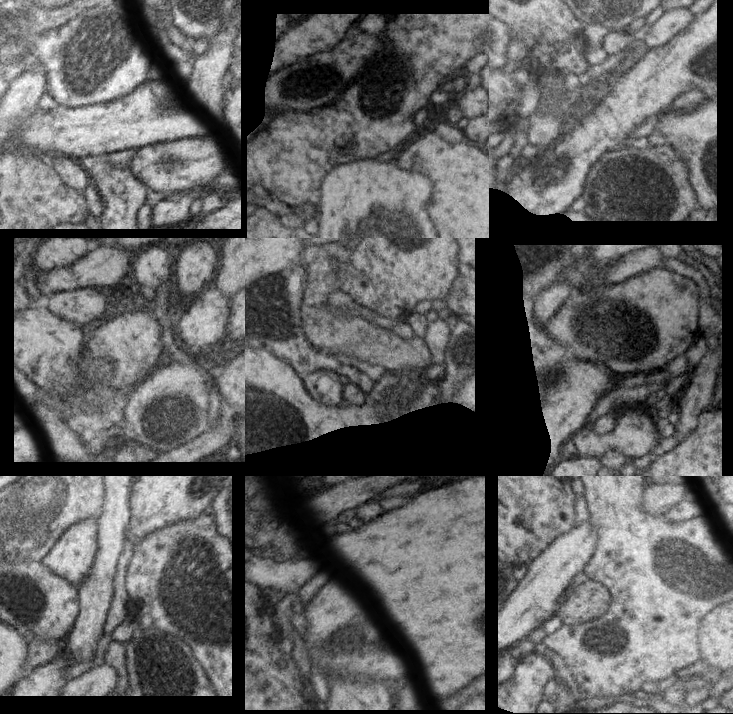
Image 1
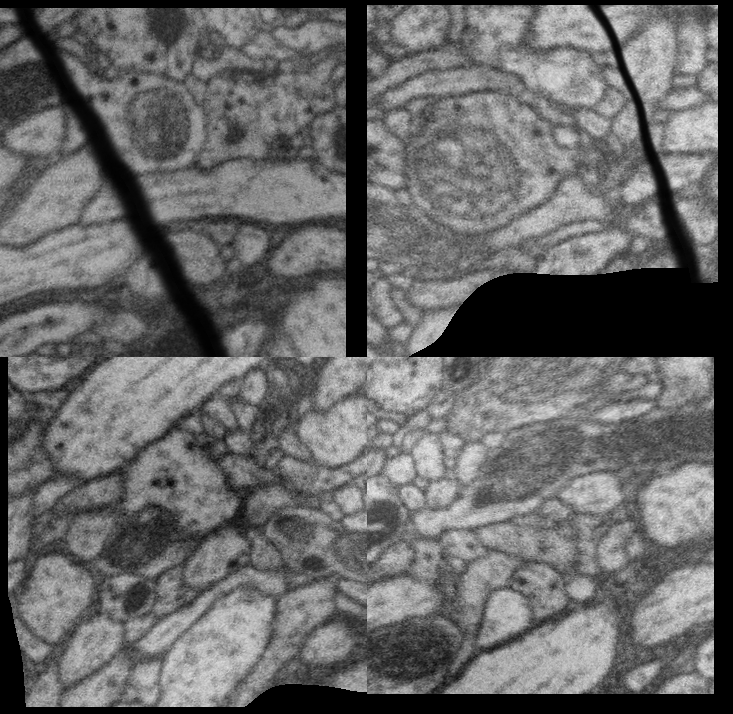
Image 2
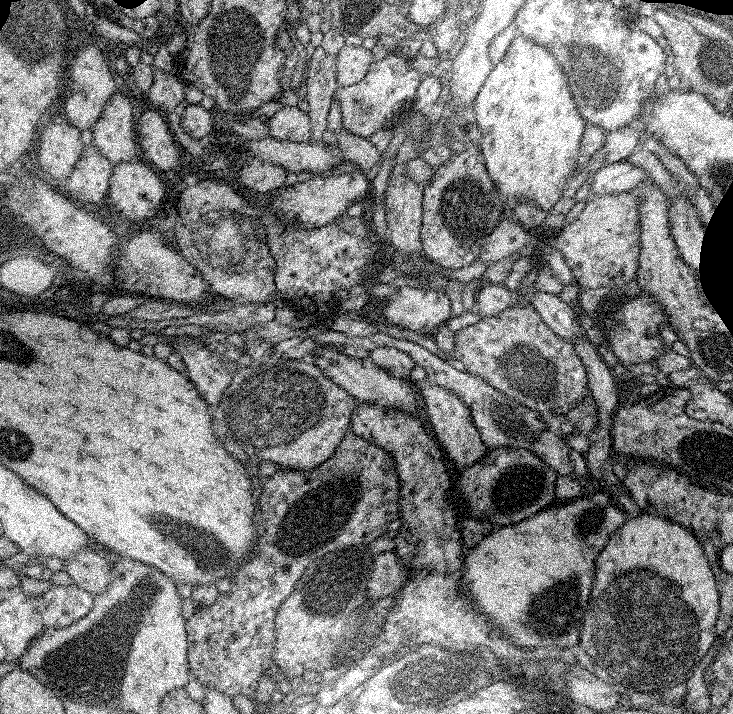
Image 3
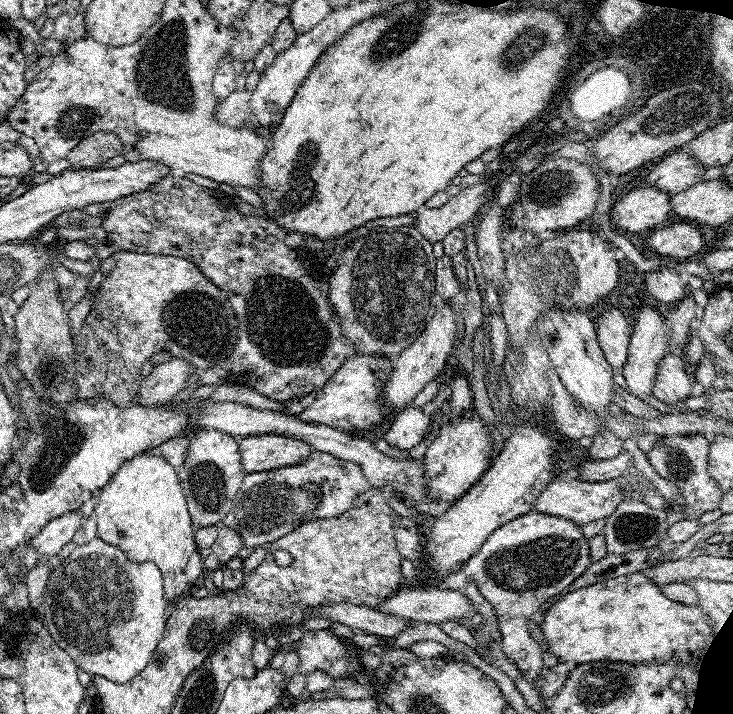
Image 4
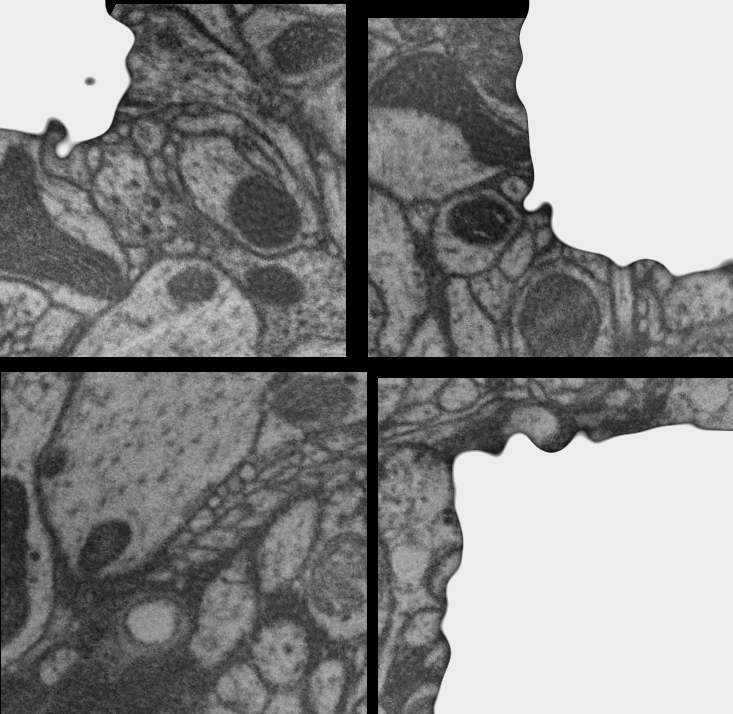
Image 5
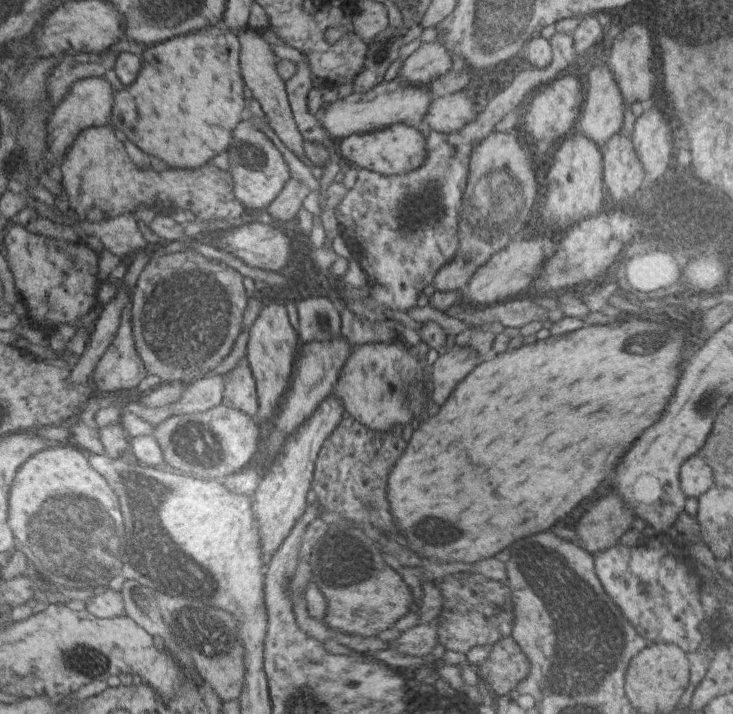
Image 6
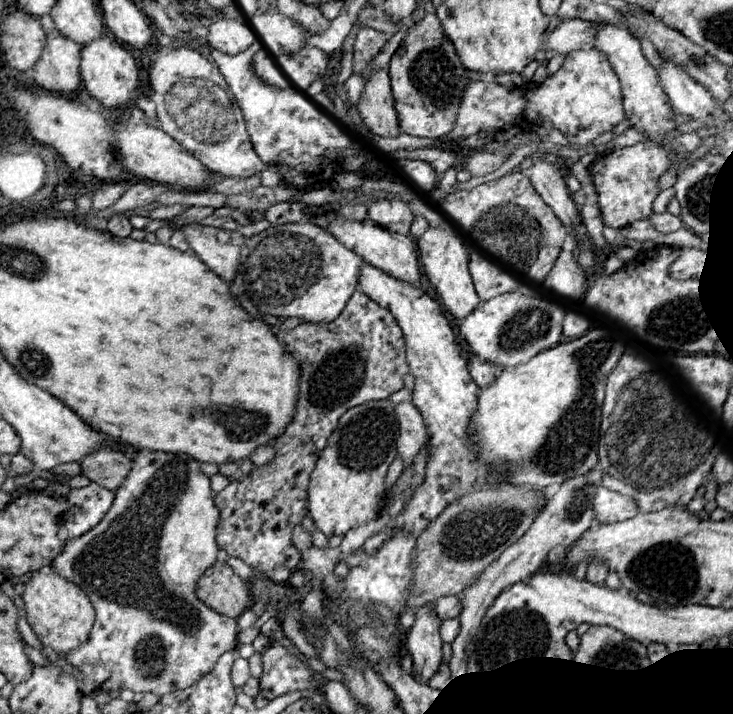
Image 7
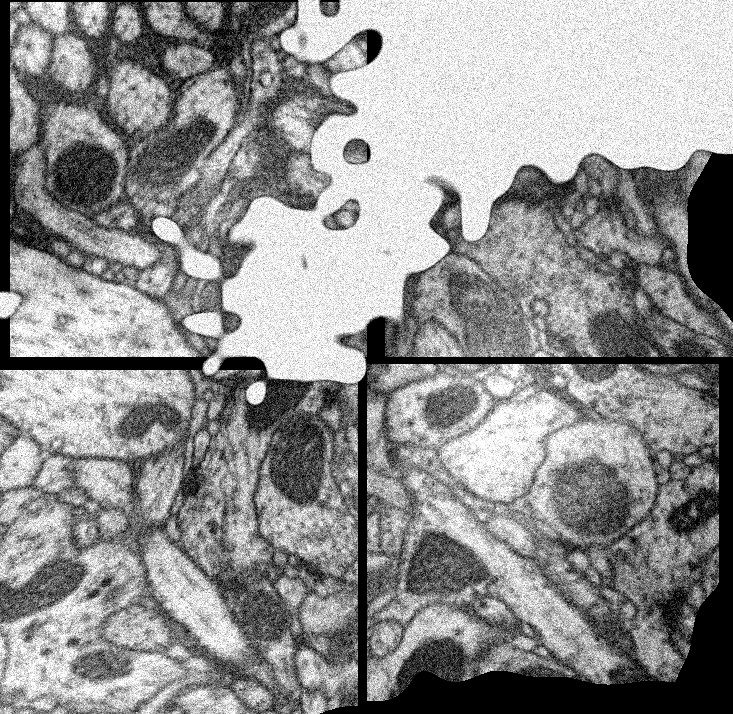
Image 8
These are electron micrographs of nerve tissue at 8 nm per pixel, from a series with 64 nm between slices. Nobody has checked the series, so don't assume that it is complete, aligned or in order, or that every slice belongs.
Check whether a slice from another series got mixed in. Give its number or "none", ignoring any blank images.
2

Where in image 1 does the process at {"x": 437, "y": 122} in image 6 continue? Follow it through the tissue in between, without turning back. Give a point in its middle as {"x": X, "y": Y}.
{"x": 82, "y": 307}

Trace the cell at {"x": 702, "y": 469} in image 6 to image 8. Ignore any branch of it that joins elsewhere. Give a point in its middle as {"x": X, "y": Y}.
{"x": 19, "y": 468}

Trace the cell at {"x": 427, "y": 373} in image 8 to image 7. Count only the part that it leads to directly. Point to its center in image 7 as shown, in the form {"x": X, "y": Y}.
{"x": 445, "y": 259}

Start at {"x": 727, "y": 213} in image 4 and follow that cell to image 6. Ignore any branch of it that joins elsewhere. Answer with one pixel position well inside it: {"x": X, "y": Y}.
{"x": 604, "y": 109}

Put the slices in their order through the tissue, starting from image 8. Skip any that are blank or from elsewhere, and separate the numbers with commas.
8, 1, 4, 3, 7, 5, 6

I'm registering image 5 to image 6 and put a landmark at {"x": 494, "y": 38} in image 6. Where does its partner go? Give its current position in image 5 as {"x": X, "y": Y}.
{"x": 423, "y": 704}

